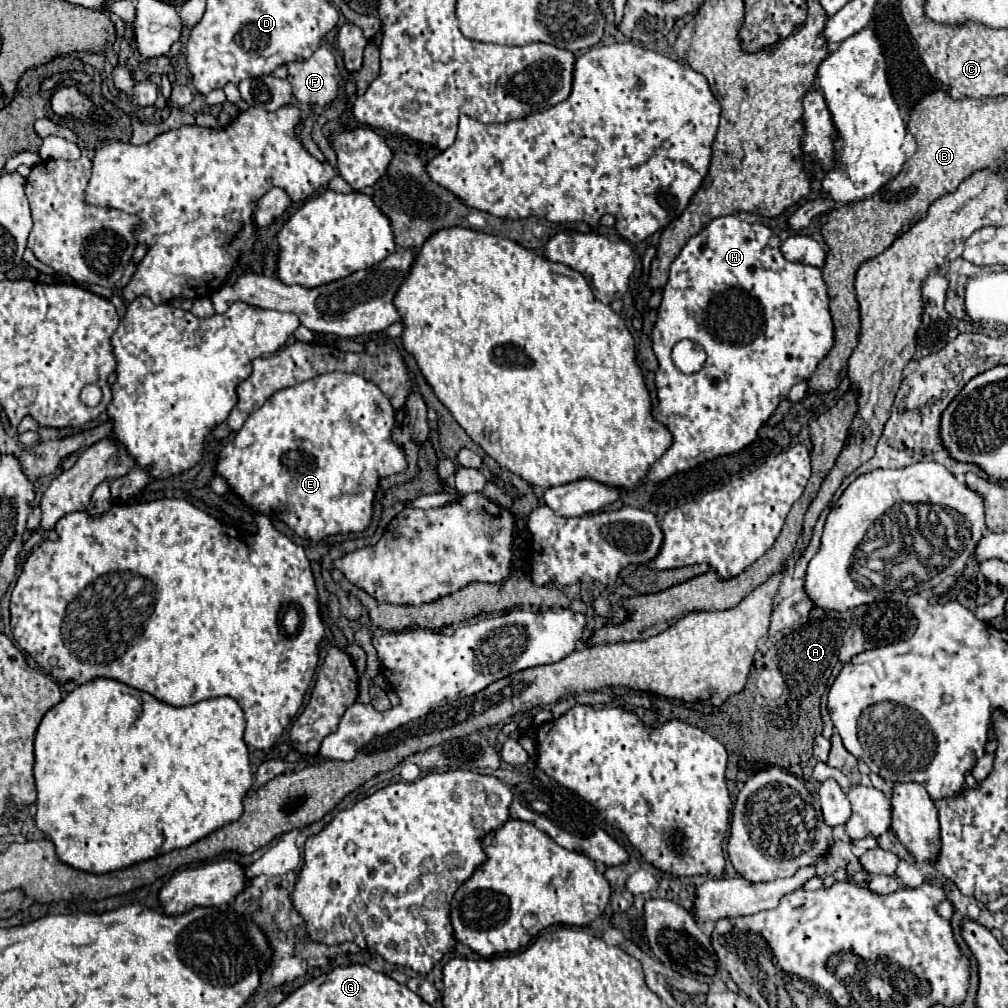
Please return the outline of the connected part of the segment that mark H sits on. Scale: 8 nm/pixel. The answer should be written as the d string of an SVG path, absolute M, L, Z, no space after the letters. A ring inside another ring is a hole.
M727 215L727 217L719 217L713 219L701 233L697 233L695 237L691 237L687 241L687 245L681 249L679 257L671 263L669 269L669 279L663 287L663 299L657 311L657 323L653 327L653 351L655 357L659 361L659 369L655 373L655 385L657 385L657 399L659 405L653 409L653 419L659 421L661 425L665 425L669 429L669 433L673 435L673 443L671 447L665 451L665 455L661 459L657 459L647 475L643 477L641 485L645 483L659 483L669 479L675 473L681 471L689 471L693 467L697 467L701 461L709 461L715 457L723 457L723 455L731 455L735 451L741 451L743 447L747 447L749 443L753 443L757 439L757 431L759 427L773 415L773 411L777 409L777 405L787 397L789 389L801 381L805 381L819 365L819 361L825 359L825 355L829 353L829 349L833 347L833 323L831 323L831 315L829 315L829 297L827 297L827 285L821 277L821 269L819 267L811 267L811 265L803 265L803 263L793 263L787 261L781 251L779 251L781 239L777 233L773 233L769 227L765 227L759 221L751 221L747 215ZM681 339L691 339L693 343L697 343L705 353L707 353L707 361L703 365L703 369L699 373L691 373L685 375L681 373L673 361L671 361L671 349L675 347L677 341Z

